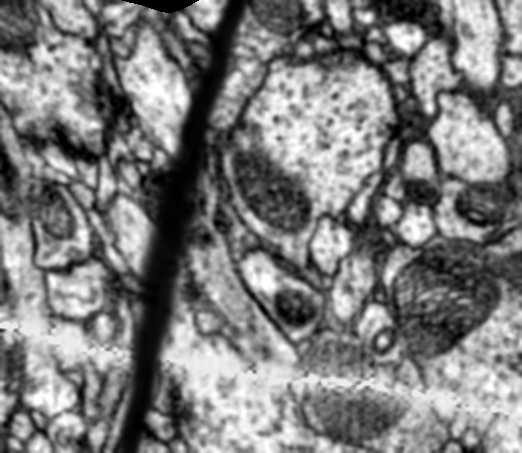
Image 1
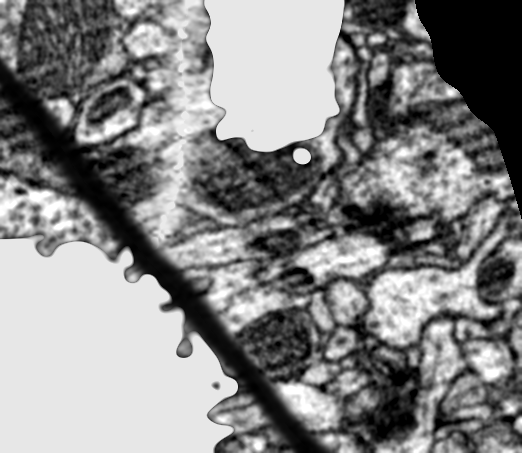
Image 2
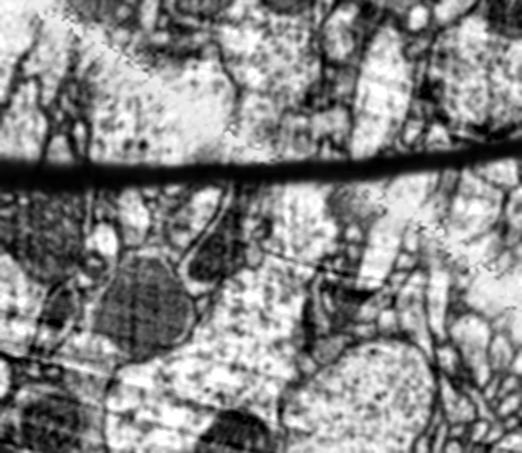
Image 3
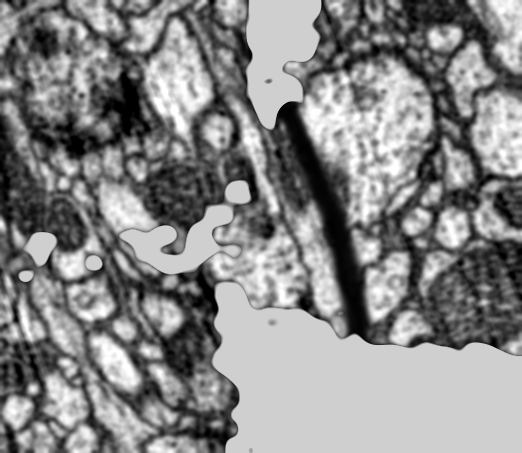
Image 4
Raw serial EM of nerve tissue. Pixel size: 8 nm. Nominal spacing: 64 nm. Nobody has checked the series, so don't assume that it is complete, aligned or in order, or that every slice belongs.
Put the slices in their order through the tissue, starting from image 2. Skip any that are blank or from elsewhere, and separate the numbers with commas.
2, 4, 1, 3

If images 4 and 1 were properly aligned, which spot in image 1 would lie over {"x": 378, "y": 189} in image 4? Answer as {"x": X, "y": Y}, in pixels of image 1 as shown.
{"x": 340, "y": 177}

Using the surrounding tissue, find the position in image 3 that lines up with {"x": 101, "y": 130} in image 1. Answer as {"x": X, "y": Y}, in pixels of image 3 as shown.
{"x": 451, "y": 108}

